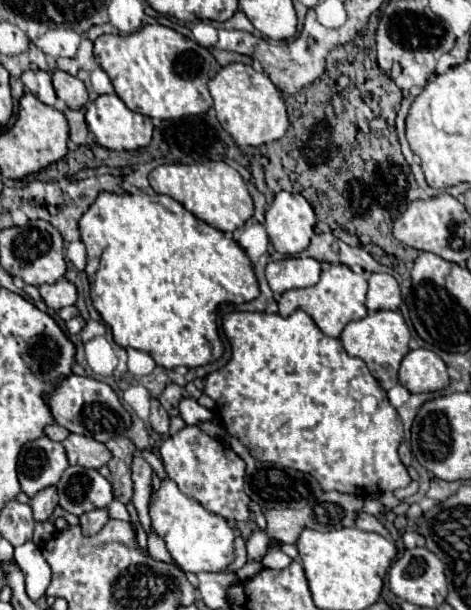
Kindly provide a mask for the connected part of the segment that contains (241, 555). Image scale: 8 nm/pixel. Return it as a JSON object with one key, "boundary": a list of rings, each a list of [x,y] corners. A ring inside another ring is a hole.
{"boundary":[[[234,529],[234,533],[236,533],[236,561],[232,563],[232,567],[228,567],[228,571],[232,571],[232,573],[236,573],[240,567],[244,567],[246,565],[246,549],[244,549],[244,541],[242,541],[242,537],[240,537],[240,533]]]}

